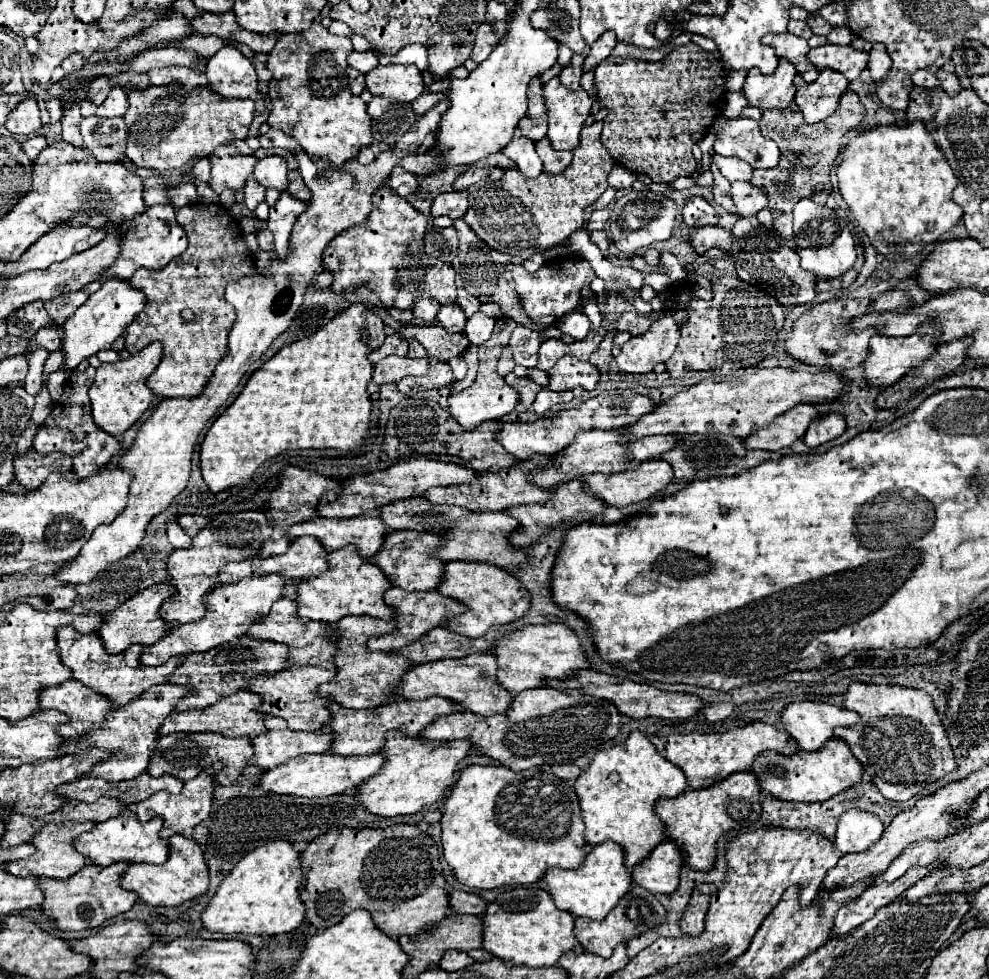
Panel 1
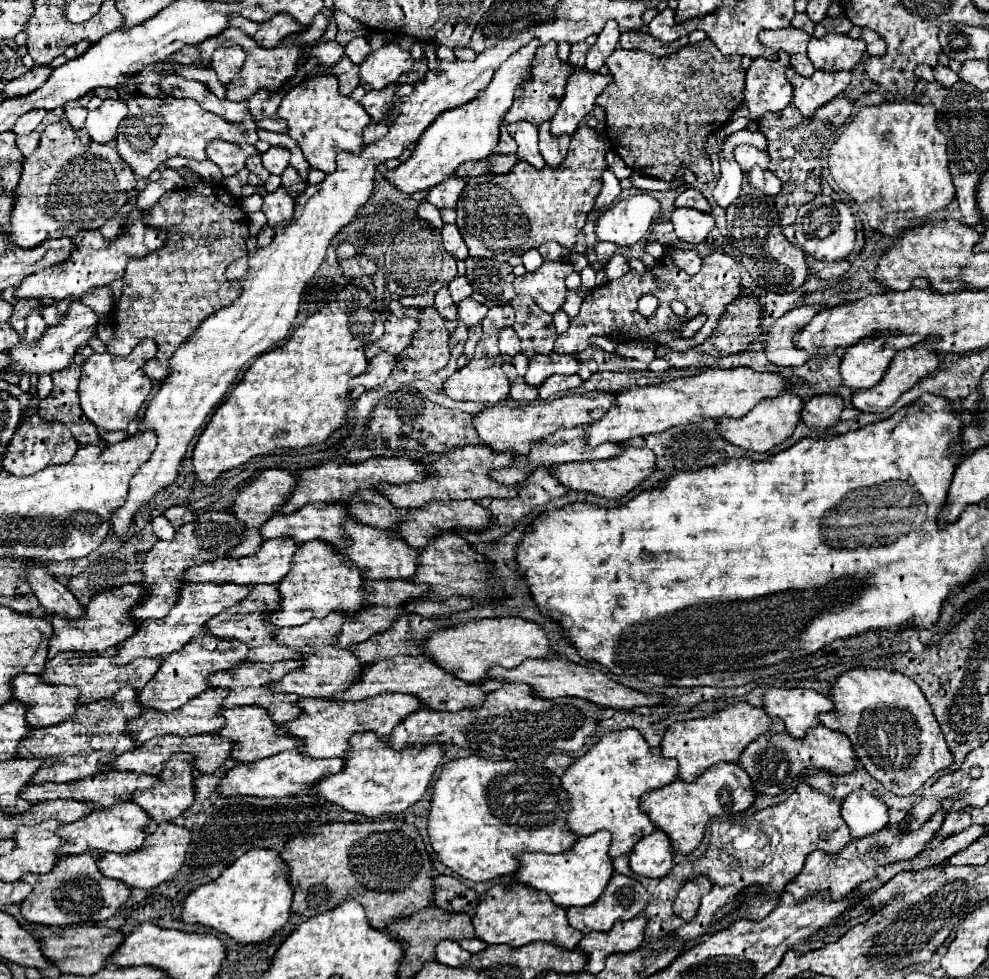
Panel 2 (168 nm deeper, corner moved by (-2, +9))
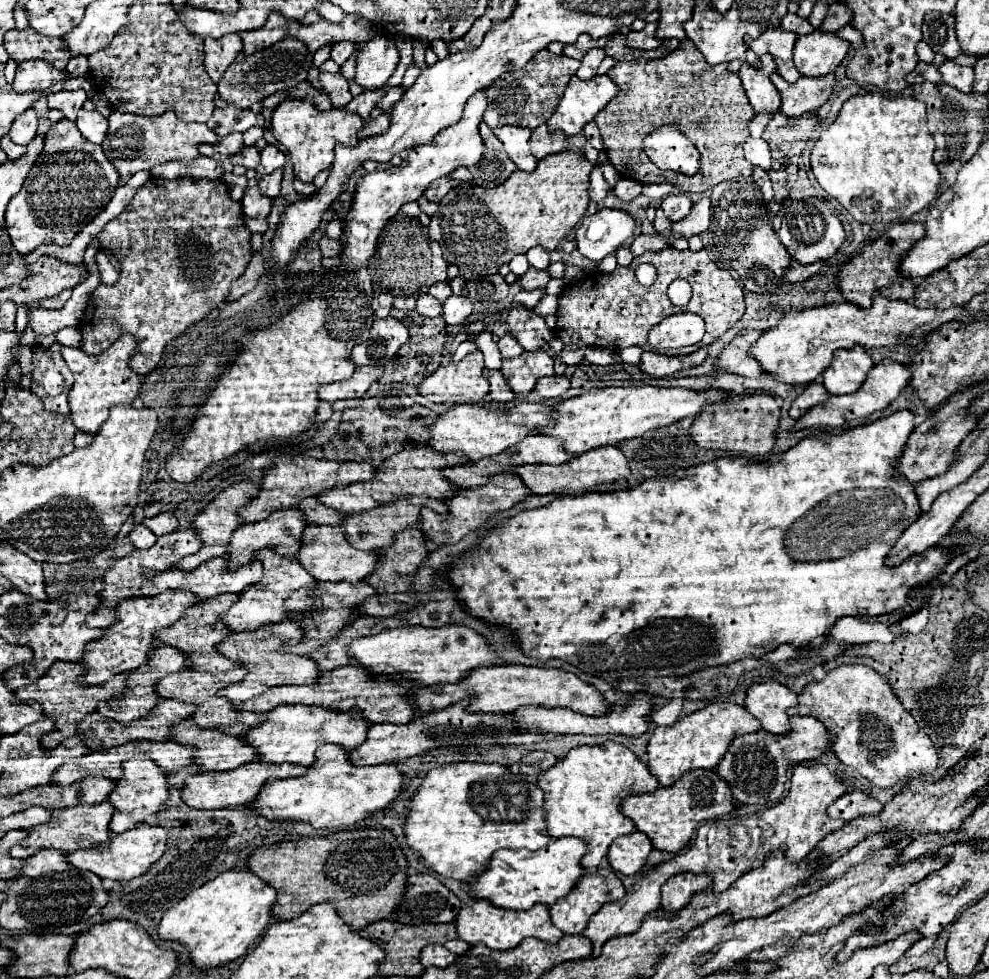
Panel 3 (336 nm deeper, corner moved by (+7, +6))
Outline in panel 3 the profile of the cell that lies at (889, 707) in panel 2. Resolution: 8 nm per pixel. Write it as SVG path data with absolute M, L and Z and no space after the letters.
M840 665L822 681L810 683L790 715L812 715L826 723L836 735L834 755L876 787L906 785L914 777L932 775L938 765L938 753L930 737L902 707L890 683L866 665Z

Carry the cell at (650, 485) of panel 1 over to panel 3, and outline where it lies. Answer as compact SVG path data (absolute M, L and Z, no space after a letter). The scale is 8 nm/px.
M606 445L606 447L598 447L594 451L576 455L564 465L526 465L526 467L512 469L512 473L520 475L532 493L546 495L546 493L554 493L558 489L590 489L596 485L614 483L618 479L626 479L630 475L630 467L628 467L628 459L620 447Z

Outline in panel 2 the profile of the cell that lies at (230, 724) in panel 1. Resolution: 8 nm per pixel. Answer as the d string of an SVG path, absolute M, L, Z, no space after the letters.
M208 688L205 692L189 700L189 704L173 710L173 712L157 712L157 710L149 710L143 716L139 716L139 720L131 720L131 724L127 724L127 734L133 740L139 742L147 742L155 736L165 736L165 734L177 734L177 736L195 736L195 734L211 734L215 730L219 730L225 720L221 716L217 716L215 712L221 706L221 702L227 697L227 690L223 688Z

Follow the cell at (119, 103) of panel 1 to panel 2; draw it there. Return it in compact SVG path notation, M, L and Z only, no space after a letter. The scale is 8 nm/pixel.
M103 100L103 104L87 114L87 122L85 128L89 132L89 136L99 142L99 144L107 144L117 136L117 126L119 122L127 116L127 104L125 100Z

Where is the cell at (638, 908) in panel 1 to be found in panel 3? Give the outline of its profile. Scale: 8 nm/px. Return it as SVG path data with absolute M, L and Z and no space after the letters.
M598 869L594 873L586 873L586 875L582 875L582 883L578 883L578 887L574 887L574 891L566 899L558 899L558 903L554 903L550 907L552 923L566 935L580 935L584 931L586 923L590 921L590 917L594 913L598 913L602 905L616 903L624 895L626 895L626 887L622 885L622 881L618 879L618 875L612 869Z

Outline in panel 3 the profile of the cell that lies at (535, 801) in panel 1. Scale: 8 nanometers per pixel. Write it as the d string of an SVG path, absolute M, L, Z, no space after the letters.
M448 763L428 771L420 789L416 791L410 815L404 825L408 845L442 877L458 881L472 881L482 875L498 849L542 849L554 841L546 831L544 795L534 777L512 773L498 763Z

